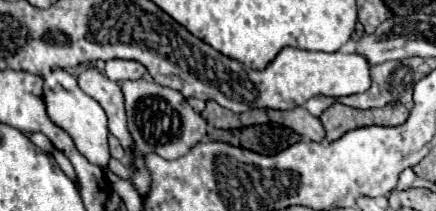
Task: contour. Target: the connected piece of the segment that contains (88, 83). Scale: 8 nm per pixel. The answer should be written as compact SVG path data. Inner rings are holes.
M90 67L90 69L86 69L86 71L82 71L78 75L78 85L86 95L96 99L102 105L102 109L106 111L106 115L108 115L108 131L124 147L130 147L132 137L130 137L130 133L126 129L124 99L122 99L122 91L120 91L118 83L104 77L104 73L100 73L98 69Z

